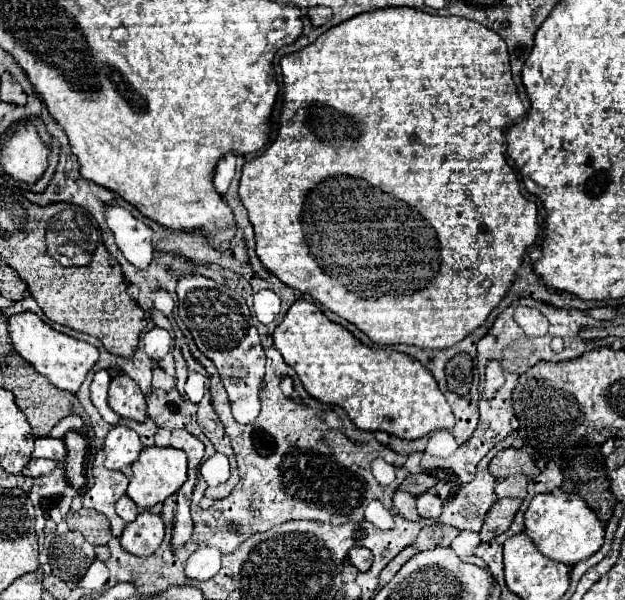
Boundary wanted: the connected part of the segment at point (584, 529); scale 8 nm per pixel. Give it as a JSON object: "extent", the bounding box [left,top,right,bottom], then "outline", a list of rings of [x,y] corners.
{"extent":[525,492,605,566],"outline":[[[551,492],[551,494],[533,496],[525,512],[525,534],[533,540],[535,548],[543,556],[549,556],[551,560],[563,562],[567,566],[575,566],[577,562],[589,558],[601,548],[605,530],[601,522],[597,520],[595,512],[583,502],[581,496]]]}

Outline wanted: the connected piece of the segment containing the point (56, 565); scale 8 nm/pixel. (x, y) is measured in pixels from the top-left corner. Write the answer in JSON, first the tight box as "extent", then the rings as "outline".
{"extent":[49,532,93,582],"outline":[[[81,532],[57,534],[49,544],[51,572],[65,582],[81,580],[93,560],[93,544],[89,544]]]}

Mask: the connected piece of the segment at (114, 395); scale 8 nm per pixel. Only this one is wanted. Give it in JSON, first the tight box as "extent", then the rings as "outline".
{"extent":[109,376,147,422],"outline":[[[117,376],[109,386],[109,406],[121,416],[137,422],[147,420],[147,404],[139,386],[129,376]]]}

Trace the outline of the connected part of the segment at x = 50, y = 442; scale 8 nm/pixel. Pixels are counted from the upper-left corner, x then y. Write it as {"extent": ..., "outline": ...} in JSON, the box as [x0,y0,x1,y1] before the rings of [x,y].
{"extent":[33,438,67,466],"outline":[[[37,438],[33,458],[49,458],[55,460],[59,466],[63,466],[67,458],[67,450],[61,438]]]}

